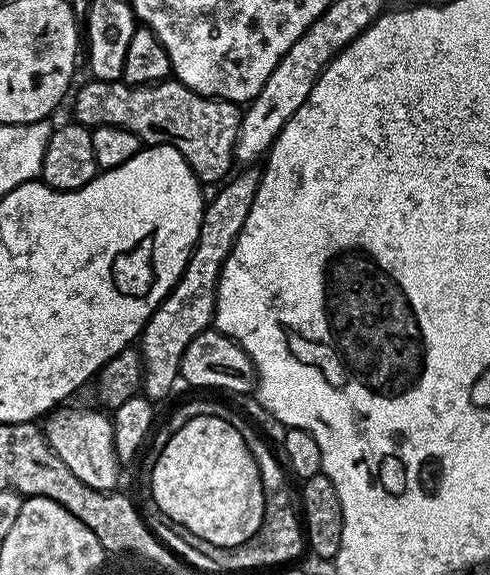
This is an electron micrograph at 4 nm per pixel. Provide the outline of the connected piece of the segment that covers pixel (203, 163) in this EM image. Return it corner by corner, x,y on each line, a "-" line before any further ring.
89,78
86,81
73,100
72,119
76,123
83,124
90,130
94,128
131,130
131,134
135,134
141,140
142,145
166,144
171,146
175,150
179,150
179,154
183,154
183,158
191,166
191,170
202,185
220,185
230,175
229,167
234,167
235,164
233,151
239,134
242,113
242,109
234,101
201,96
176,78
163,80
160,84
126,84
122,79
95,80

